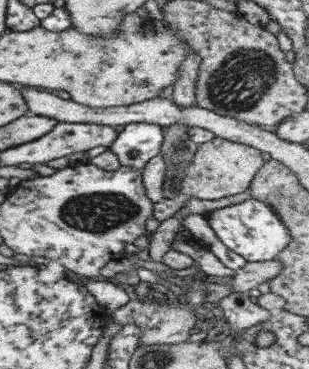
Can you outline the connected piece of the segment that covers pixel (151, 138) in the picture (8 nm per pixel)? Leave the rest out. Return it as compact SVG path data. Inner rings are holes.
M146 122L127 123L124 130L115 137L108 149L118 156L122 166L143 171L148 161L161 152L163 137L163 127L161 125ZM130 151L136 151L138 154L130 156Z

